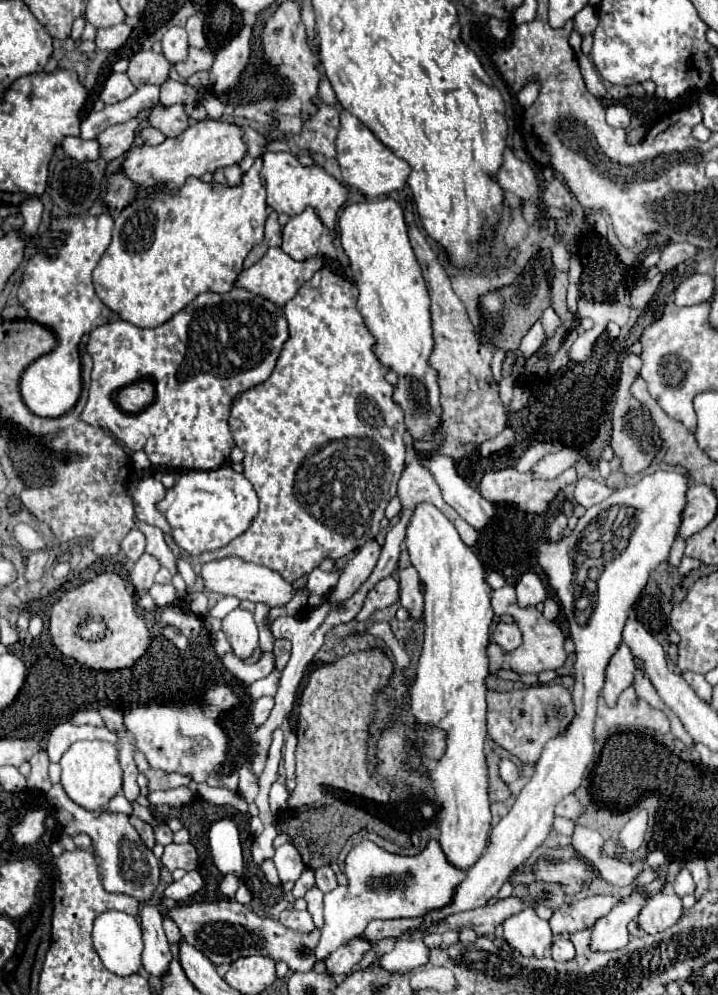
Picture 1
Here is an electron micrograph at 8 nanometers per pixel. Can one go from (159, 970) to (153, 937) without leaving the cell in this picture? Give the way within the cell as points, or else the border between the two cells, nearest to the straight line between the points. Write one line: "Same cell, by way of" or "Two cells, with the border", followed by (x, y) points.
Same cell, by way of (153, 954)

